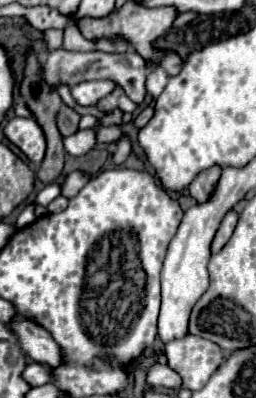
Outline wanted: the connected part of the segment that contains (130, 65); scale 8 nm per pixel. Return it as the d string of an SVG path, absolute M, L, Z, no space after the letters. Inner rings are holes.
M56 49L48 55L44 63L44 79L56 87L58 83L76 85L86 79L112 79L116 85L124 89L124 93L140 105L146 99L146 61L136 55L134 49L128 49L126 53L104 53L104 51L88 51L88 53L76 53L66 49Z

